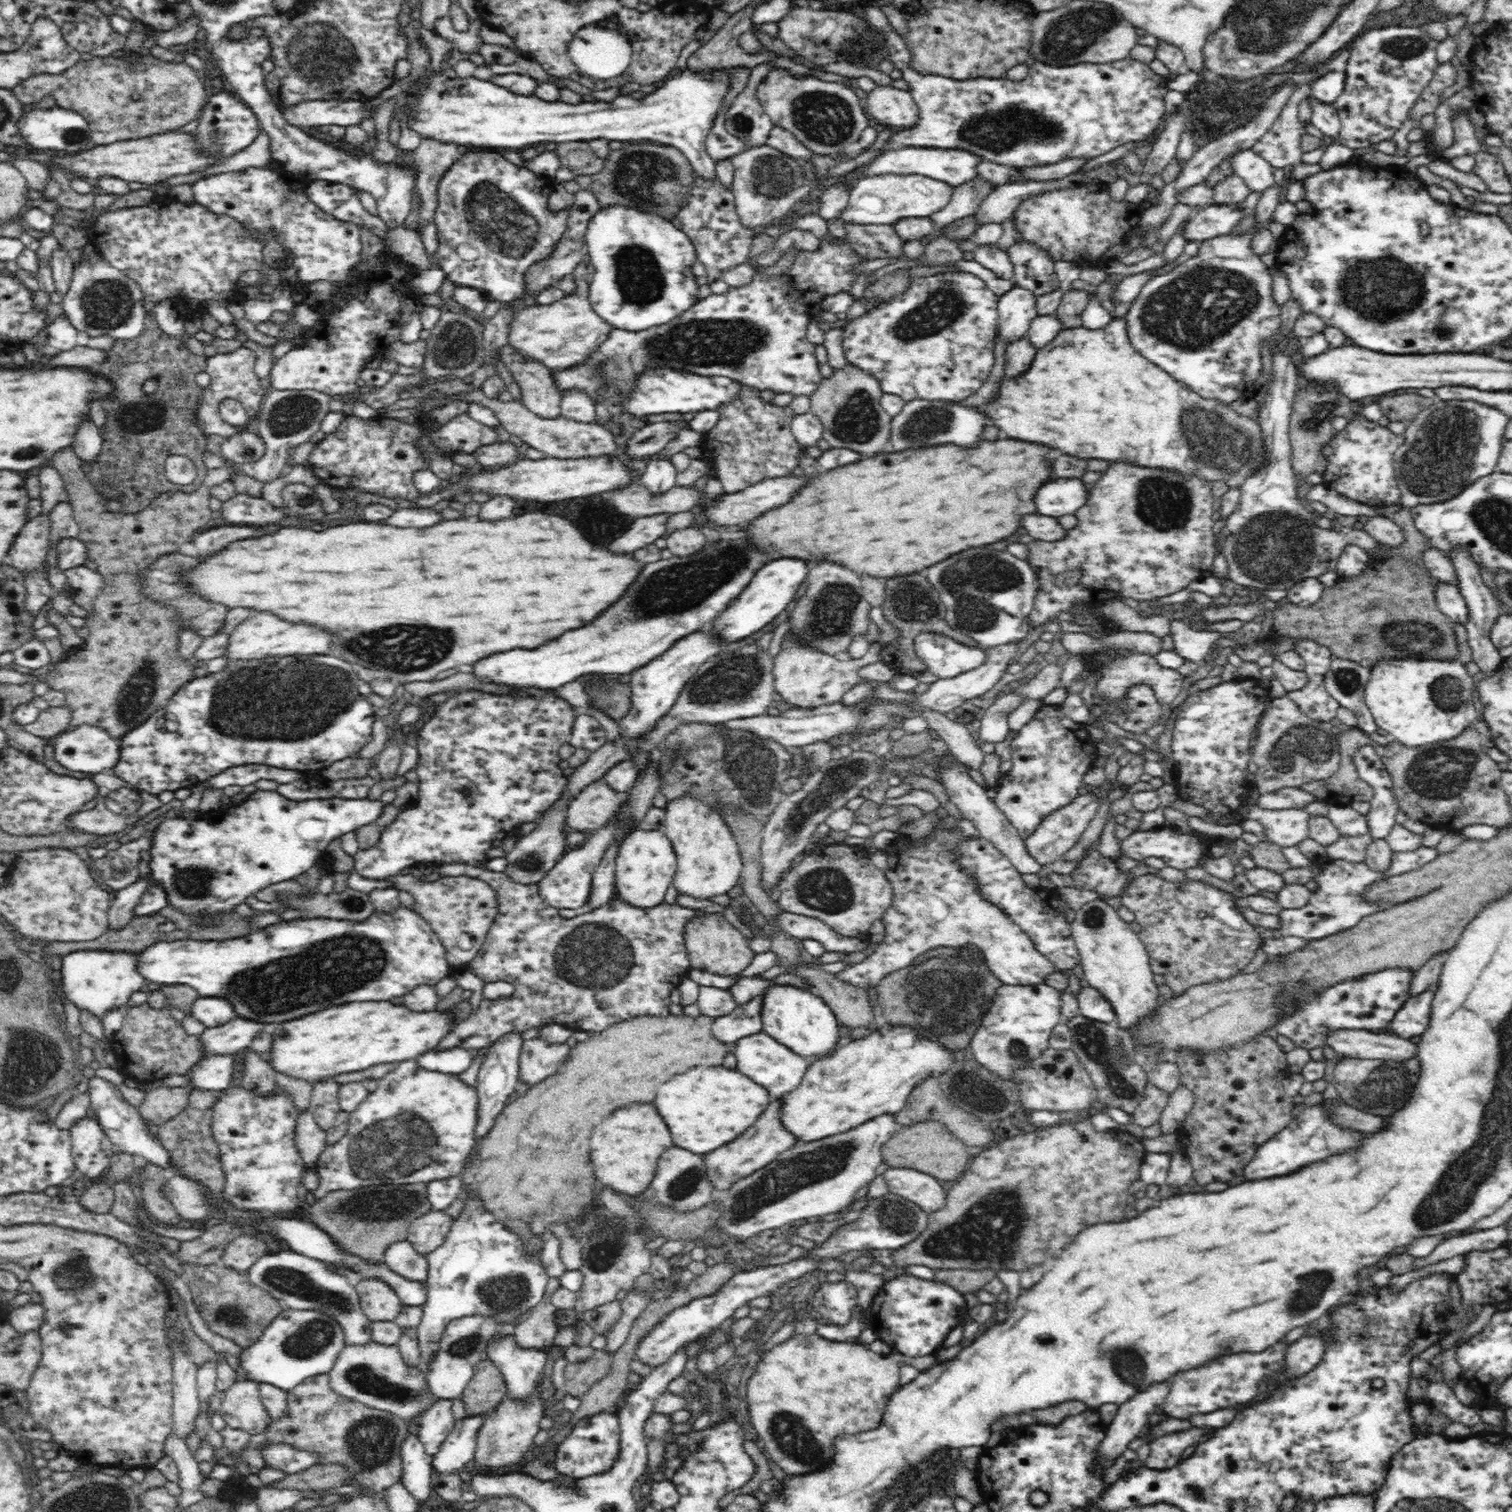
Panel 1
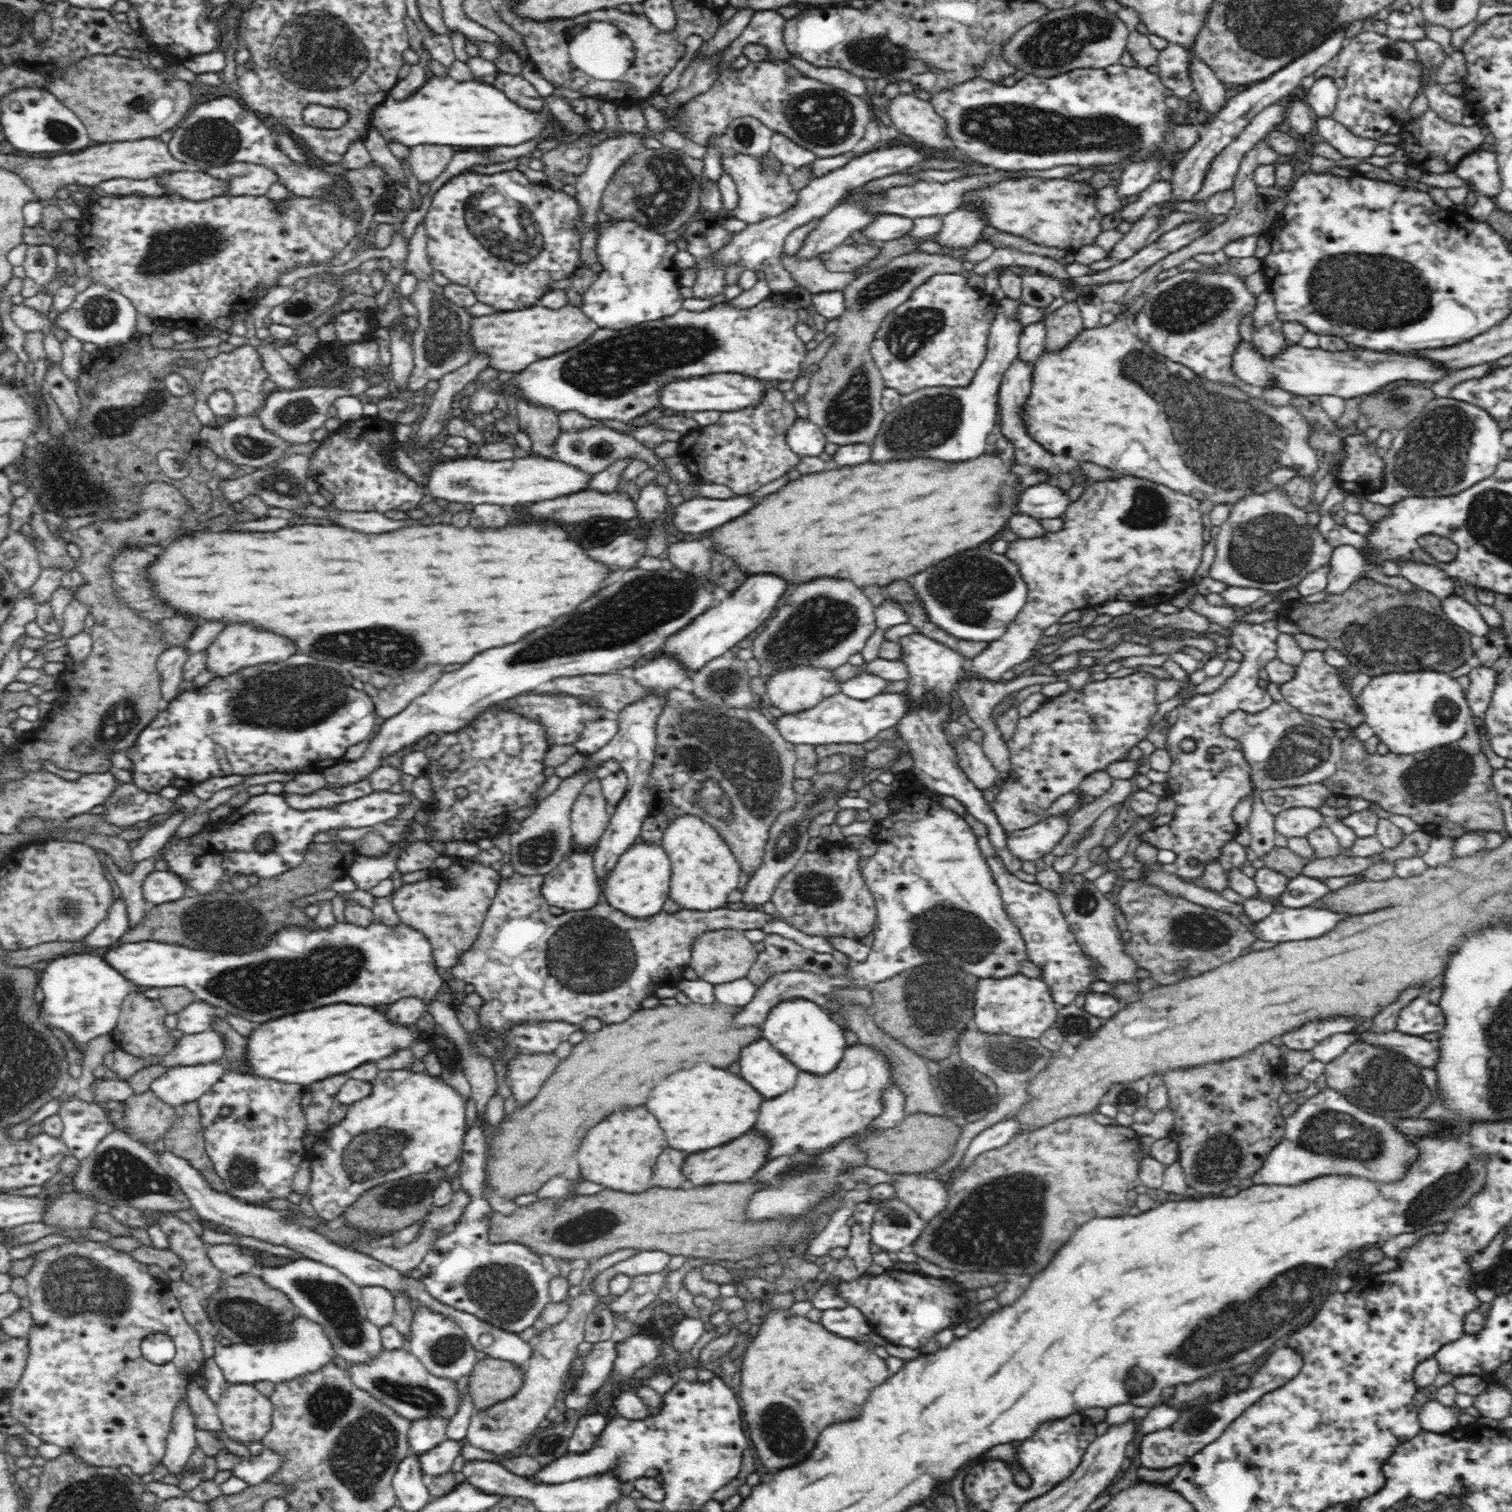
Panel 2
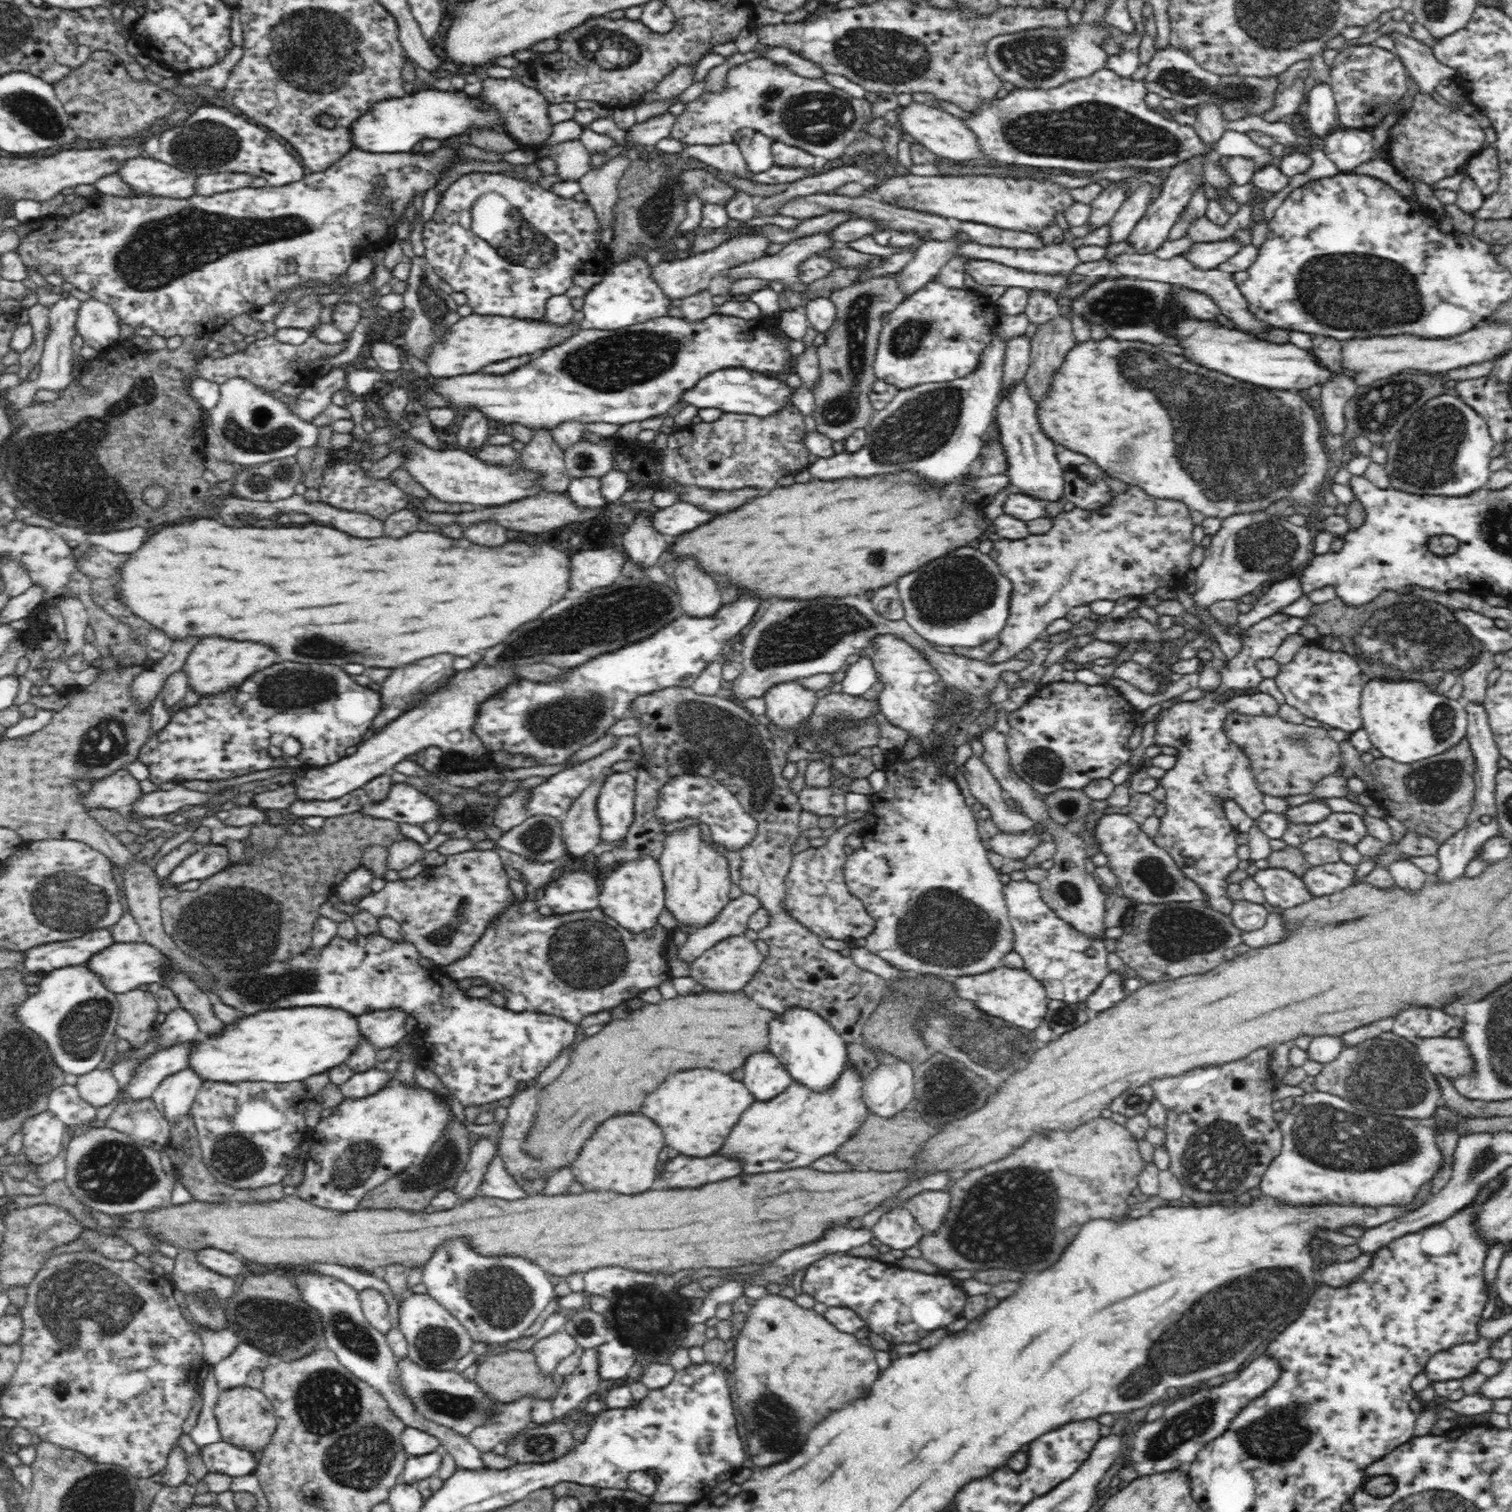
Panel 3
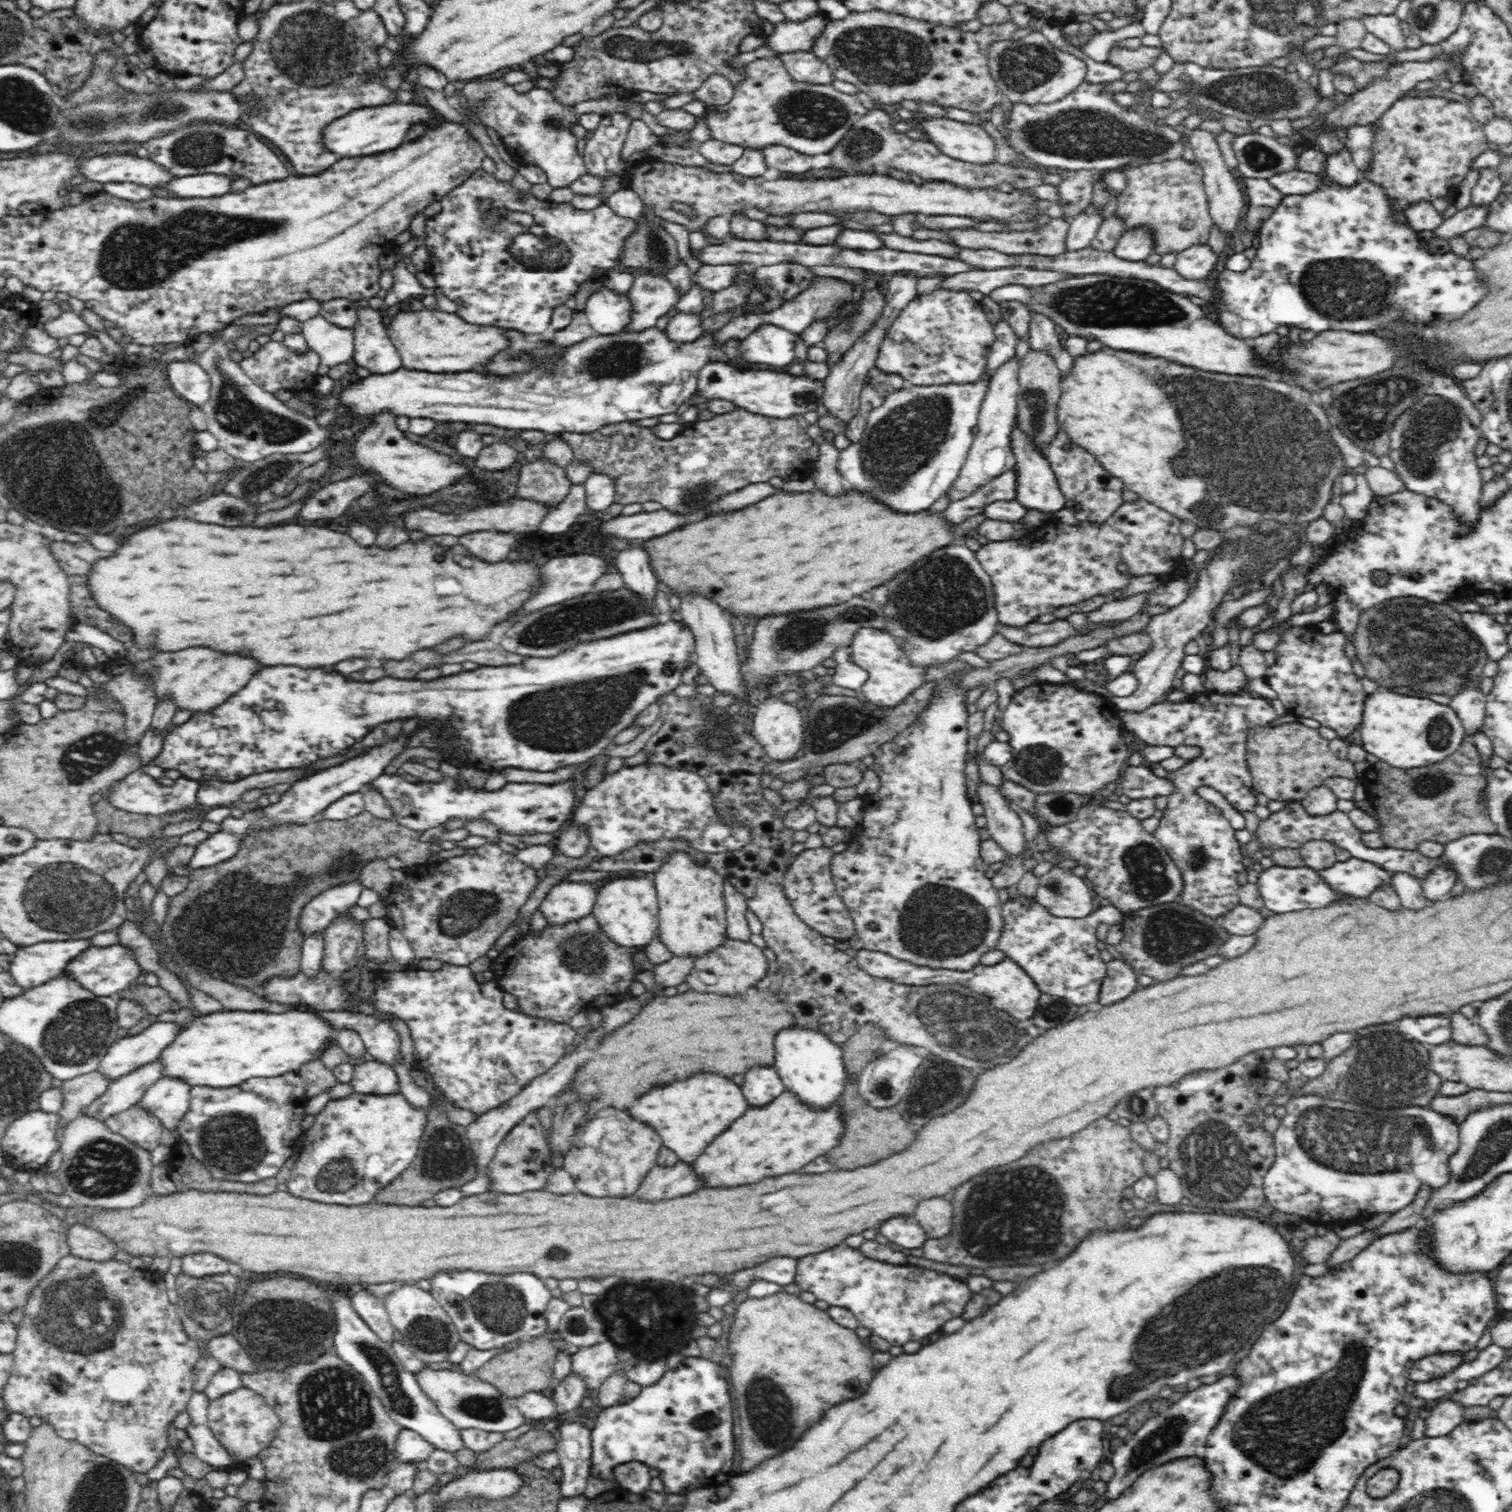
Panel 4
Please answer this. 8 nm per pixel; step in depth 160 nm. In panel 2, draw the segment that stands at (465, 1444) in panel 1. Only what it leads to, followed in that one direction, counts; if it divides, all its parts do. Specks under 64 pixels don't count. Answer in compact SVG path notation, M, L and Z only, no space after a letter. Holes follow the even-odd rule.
M446 1440L433 1450L418 1455L422 1470L422 1476L428 1477L430 1475L438 1476L444 1473L452 1472L452 1465L454 1460L458 1458L463 1446L460 1442L452 1442Z

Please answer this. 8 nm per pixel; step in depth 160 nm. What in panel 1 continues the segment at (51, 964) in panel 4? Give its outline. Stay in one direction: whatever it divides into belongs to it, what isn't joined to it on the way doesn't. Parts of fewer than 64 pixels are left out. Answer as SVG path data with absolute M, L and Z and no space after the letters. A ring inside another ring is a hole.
M136 880L116 893L107 912L108 930L123 929L133 919L133 910L138 906L146 886L148 884L145 881Z

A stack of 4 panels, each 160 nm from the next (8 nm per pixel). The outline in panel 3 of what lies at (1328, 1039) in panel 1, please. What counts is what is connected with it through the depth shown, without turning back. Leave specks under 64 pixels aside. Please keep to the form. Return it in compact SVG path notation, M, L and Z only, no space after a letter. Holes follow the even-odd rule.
M1440 1037L1414 1040L1419 1058L1432 1076L1442 1075L1454 1080L1474 1070L1474 1058L1459 1038Z

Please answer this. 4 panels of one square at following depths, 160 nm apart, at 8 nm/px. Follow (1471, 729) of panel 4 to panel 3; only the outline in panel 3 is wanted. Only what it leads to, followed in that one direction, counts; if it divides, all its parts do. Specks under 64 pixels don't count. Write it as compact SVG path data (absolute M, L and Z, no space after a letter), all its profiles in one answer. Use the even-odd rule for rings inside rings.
M1482 651L1477 661L1463 672L1458 678L1462 684L1462 692L1459 700L1466 703L1482 703L1486 698L1486 678L1494 668L1494 654L1490 651Z

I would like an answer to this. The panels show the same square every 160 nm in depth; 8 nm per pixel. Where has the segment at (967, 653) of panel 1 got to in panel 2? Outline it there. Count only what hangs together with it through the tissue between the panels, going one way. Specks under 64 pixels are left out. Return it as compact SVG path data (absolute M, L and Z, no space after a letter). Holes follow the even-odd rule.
M922 633L904 636L898 640L898 643L901 646L899 660L906 665L908 673L907 686L900 692L906 697L908 710L895 726L913 757L912 772L926 789L938 795L954 796L956 800L960 800L966 806L968 813L988 826L987 836L994 845L997 856L1002 859L1002 865L1006 866L1006 870L1010 872L1020 870L1023 860L1014 857L1014 854L1010 853L1010 849L1006 847L1006 830L998 822L993 809L990 809L984 801L982 791L970 781L958 764L956 752L943 729L943 724L948 722L952 713L950 692L955 688L957 677L960 676L962 668L968 664L968 661L954 649Z

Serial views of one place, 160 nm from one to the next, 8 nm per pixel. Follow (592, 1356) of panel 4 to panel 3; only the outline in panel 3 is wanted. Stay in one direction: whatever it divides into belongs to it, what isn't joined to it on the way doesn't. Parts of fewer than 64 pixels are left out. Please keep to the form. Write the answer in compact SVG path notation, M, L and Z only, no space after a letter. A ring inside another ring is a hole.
M618 1340L601 1344L598 1348L598 1375L600 1380L624 1378L636 1362L636 1350Z

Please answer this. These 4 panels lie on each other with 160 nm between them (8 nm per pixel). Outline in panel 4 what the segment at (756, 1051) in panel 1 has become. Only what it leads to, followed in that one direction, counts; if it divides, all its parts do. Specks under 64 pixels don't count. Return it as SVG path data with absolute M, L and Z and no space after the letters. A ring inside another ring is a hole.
M760 1066L760 1068L750 1068L744 1078L744 1096L750 1102L750 1106L764 1106L766 1102L772 1102L778 1094L787 1091L782 1086L778 1074L770 1066Z

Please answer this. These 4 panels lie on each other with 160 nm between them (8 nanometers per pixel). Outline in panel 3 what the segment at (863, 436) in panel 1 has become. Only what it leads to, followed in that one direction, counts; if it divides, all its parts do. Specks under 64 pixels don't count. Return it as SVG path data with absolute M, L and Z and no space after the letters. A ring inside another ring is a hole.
M888 275L854 282L848 288L837 289L829 299L836 307L836 316L827 331L829 337L822 344L822 350L826 348L826 354L818 354L821 374L813 388L813 417L817 424L816 430L835 441L844 440L858 428L865 428L876 411L872 406L870 393L877 378L873 364L879 334L884 316L896 310L905 300L905 294L898 287L897 279Z

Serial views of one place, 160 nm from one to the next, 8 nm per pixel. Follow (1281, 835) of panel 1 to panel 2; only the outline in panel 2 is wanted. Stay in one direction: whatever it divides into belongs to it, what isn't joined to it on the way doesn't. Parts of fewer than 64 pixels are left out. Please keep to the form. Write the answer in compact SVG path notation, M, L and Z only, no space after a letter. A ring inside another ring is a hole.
M1298 806L1274 815L1275 830L1284 837L1307 836L1310 831L1328 827L1331 819L1322 815L1319 808Z

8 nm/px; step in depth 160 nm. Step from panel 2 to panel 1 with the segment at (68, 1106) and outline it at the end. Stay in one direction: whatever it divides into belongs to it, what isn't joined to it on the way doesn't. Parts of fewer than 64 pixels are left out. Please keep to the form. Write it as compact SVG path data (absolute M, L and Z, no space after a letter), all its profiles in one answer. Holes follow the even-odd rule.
M82 1116L68 1130L76 1168L92 1179L102 1176L110 1164L114 1144L100 1123L96 1118Z

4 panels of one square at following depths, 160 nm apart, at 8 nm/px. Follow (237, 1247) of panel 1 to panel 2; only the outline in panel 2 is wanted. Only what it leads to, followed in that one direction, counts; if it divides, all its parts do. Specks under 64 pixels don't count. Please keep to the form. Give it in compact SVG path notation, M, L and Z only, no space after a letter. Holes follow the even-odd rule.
M208 1244L206 1254L212 1264L225 1276L233 1277L242 1273L251 1272L254 1266L254 1258L242 1254L232 1244Z

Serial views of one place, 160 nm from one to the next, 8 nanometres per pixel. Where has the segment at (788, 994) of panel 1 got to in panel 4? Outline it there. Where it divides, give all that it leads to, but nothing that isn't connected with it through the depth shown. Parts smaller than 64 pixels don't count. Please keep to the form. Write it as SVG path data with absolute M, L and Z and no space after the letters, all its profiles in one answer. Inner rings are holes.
M788 1028L776 1034L776 1064L778 1074L782 1074L785 1088L806 1106L812 1108L828 1108L834 1105L845 1089L847 1074L845 1062L842 1060L842 1048L839 1043L830 1041L820 1031L806 1028Z

